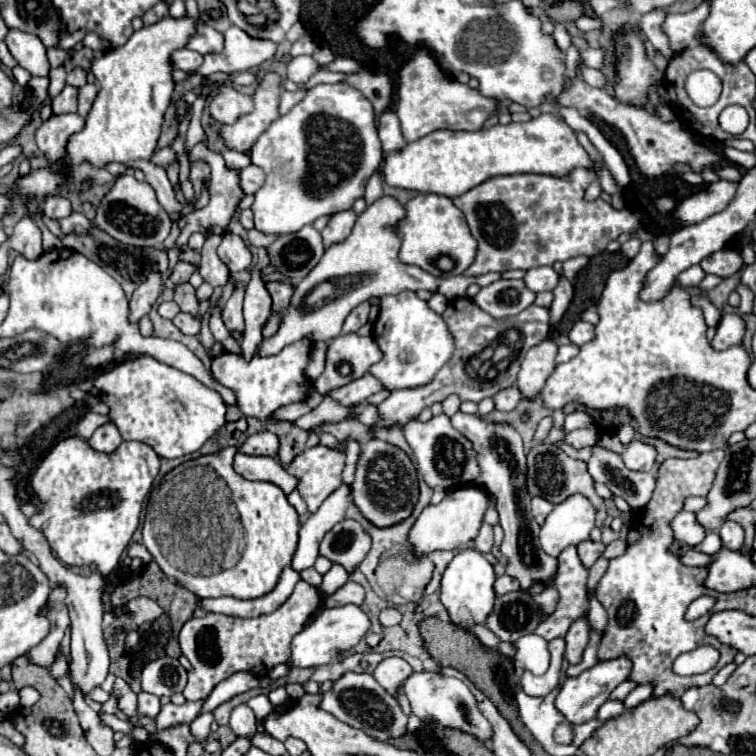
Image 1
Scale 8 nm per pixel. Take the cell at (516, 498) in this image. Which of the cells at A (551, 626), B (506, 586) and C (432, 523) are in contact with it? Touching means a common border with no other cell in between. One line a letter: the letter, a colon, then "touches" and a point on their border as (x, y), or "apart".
A: touches (555, 571)
B: touches (515, 578)
C: touches (484, 489)

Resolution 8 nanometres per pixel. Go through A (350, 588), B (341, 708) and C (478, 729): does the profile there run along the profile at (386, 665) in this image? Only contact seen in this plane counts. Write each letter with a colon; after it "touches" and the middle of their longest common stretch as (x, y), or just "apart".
A: apart
B: touches (382, 686)
C: touches (406, 677)

